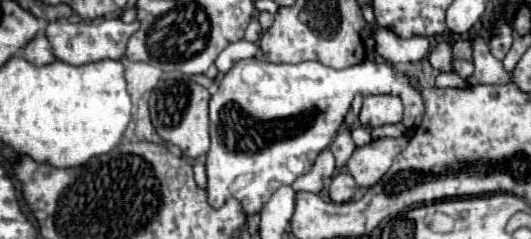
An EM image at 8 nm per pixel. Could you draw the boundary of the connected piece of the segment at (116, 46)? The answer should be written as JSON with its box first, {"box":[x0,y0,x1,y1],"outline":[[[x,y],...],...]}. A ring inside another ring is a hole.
{"box":[46,19,140,65],"outline":[[[102,19],[96,23],[56,21],[56,23],[48,23],[46,35],[48,41],[52,41],[52,49],[60,61],[68,65],[86,65],[102,59],[122,61],[126,53],[126,39],[130,39],[132,33],[138,31],[138,27],[140,27],[138,19],[132,23],[124,23],[122,19]]]}

